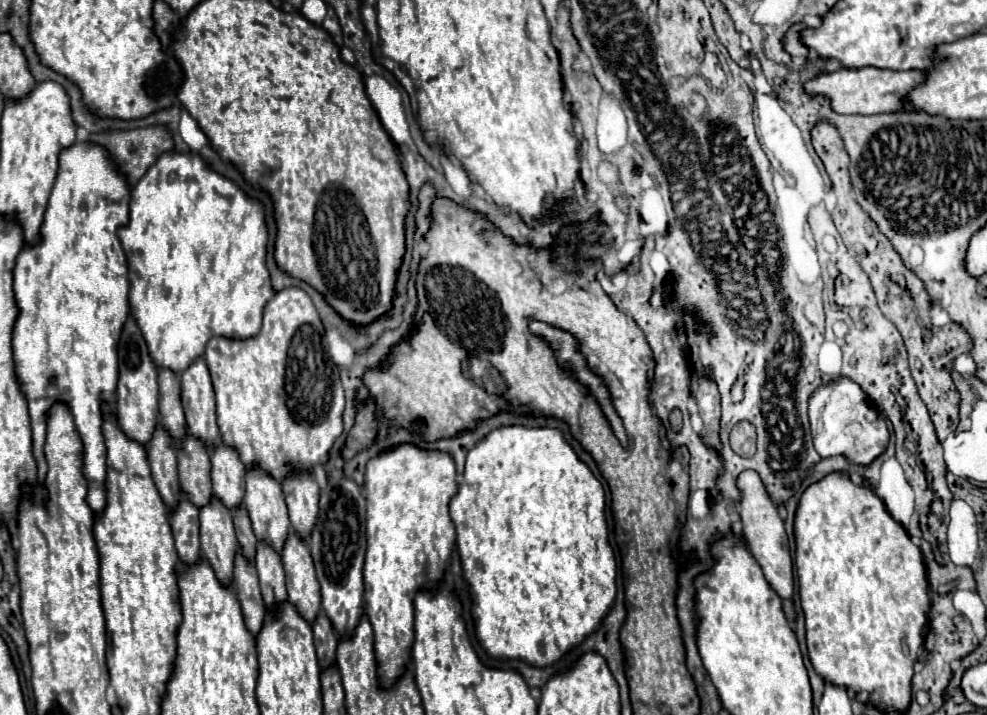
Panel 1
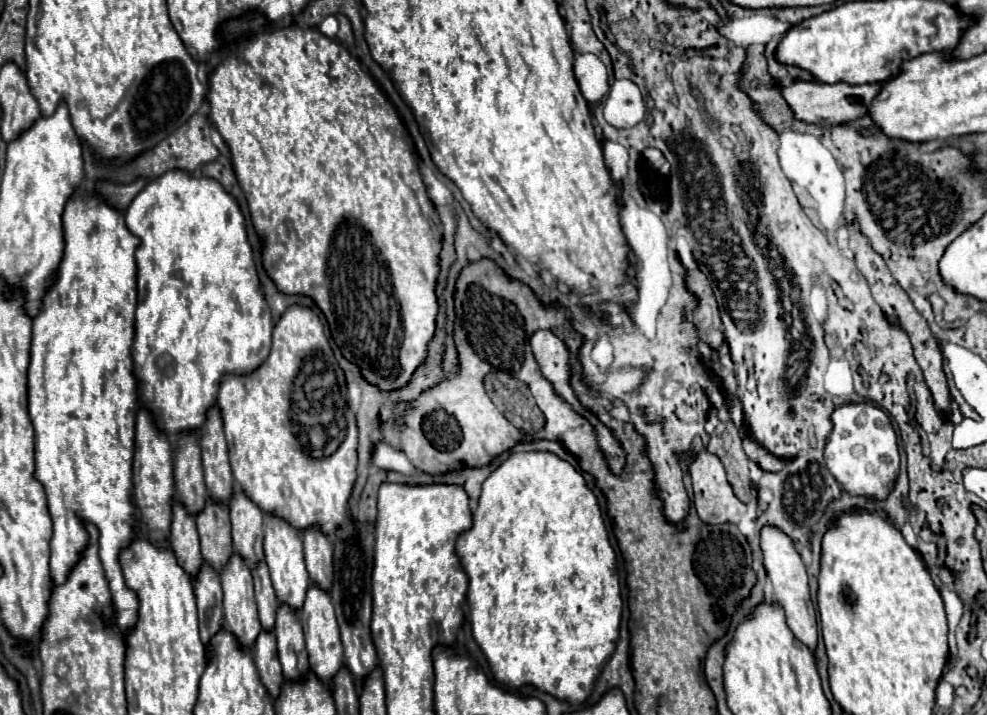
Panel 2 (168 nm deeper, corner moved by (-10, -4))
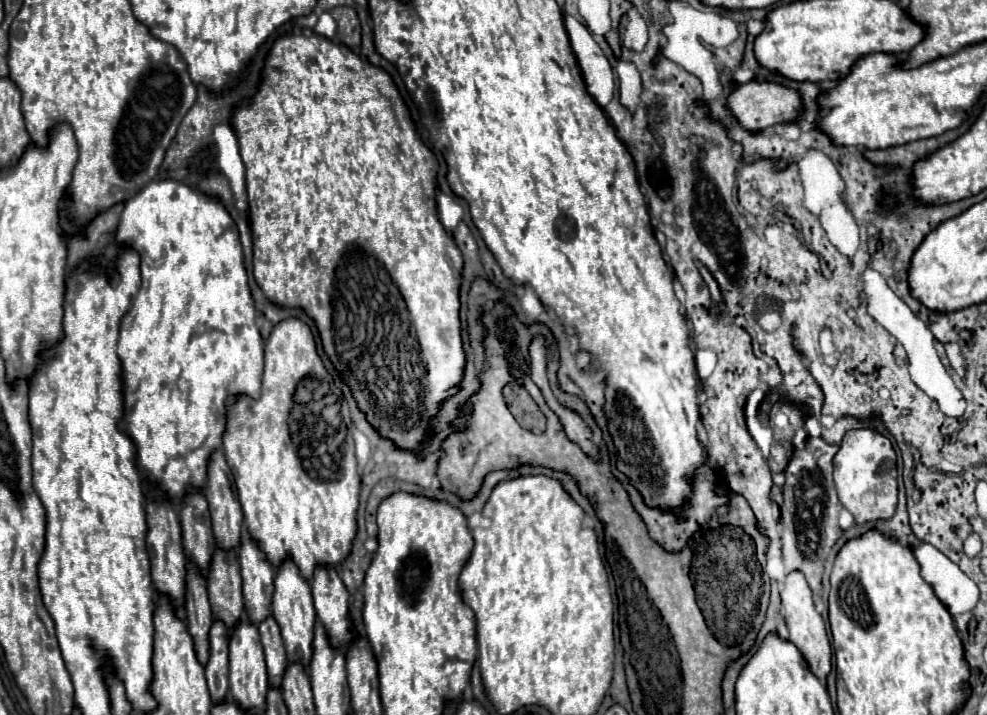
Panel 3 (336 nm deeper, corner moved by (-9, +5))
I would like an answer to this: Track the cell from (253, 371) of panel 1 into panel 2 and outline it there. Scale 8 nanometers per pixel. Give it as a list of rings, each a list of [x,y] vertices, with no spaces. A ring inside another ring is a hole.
[[[294,305],[290,307],[282,319],[274,325],[274,335],[272,335],[272,351],[270,357],[252,373],[248,375],[226,375],[222,385],[220,385],[220,395],[218,395],[218,409],[220,409],[220,417],[224,423],[224,433],[226,433],[226,441],[228,441],[228,453],[230,453],[230,465],[232,465],[232,475],[240,487],[240,491],[260,507],[260,511],[268,517],[280,517],[286,523],[290,523],[298,533],[316,527],[320,529],[324,535],[332,535],[338,531],[338,527],[346,521],[348,515],[348,499],[352,495],[352,487],[356,481],[356,465],[358,465],[358,457],[356,457],[356,445],[358,445],[358,429],[356,429],[356,419],[354,413],[348,409],[348,399],[346,399],[346,381],[344,381],[344,373],[340,371],[340,367],[336,365],[336,359],[332,355],[330,343],[324,335],[324,327],[318,319],[318,315],[306,307]]]

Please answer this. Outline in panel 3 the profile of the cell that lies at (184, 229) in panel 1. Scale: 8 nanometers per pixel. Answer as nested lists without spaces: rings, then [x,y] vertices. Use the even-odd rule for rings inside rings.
[[[163,178],[149,182],[141,192],[137,192],[131,200],[125,202],[119,226],[117,226],[117,242],[127,242],[135,246],[141,254],[141,278],[143,284],[137,296],[131,302],[129,312],[121,320],[119,332],[119,358],[123,366],[123,388],[125,388],[125,416],[121,428],[131,436],[137,448],[137,464],[141,474],[151,480],[159,482],[161,490],[165,490],[171,498],[181,498],[189,488],[203,488],[207,478],[207,460],[215,448],[221,448],[221,436],[225,430],[225,398],[229,394],[247,394],[251,398],[259,398],[261,390],[261,374],[263,374],[263,336],[257,328],[257,312],[251,298],[251,290],[247,284],[247,270],[243,262],[243,250],[239,242],[239,230],[235,220],[221,204],[219,198],[211,198],[185,182]]]

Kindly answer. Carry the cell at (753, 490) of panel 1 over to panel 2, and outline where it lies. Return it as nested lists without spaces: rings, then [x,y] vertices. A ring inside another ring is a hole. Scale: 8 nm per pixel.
[[[764,527],[760,535],[760,545],[764,551],[764,565],[768,569],[776,599],[780,607],[786,613],[786,623],[794,637],[802,641],[810,651],[816,651],[818,645],[818,625],[816,625],[816,609],[810,599],[810,587],[808,587],[808,575],[806,567],[800,559],[800,555],[794,551],[794,545],[790,543],[790,537],[778,531],[776,527]]]

